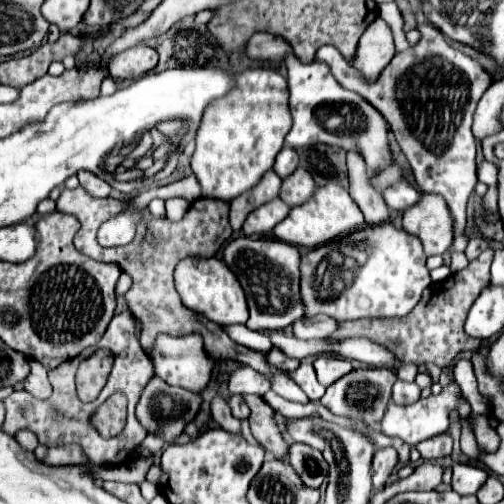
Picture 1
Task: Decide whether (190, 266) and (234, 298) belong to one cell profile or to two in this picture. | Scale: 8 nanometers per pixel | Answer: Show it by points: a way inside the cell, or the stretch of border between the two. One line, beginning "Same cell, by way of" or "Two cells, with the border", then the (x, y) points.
Same cell, by way of (208, 291), (229, 291)

